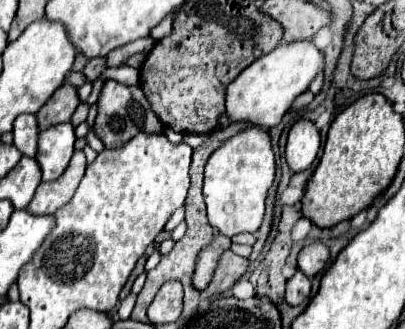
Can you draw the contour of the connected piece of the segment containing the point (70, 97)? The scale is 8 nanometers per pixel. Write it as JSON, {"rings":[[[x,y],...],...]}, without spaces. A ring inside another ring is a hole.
{"rings":[[[63,83],[53,93],[53,97],[39,109],[39,113],[37,113],[39,129],[47,129],[51,125],[69,121],[71,115],[75,113],[75,109],[77,109],[77,105],[79,105],[77,87],[73,87],[71,83]]]}

